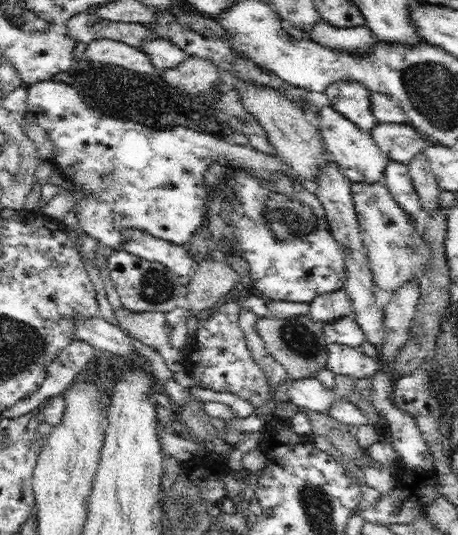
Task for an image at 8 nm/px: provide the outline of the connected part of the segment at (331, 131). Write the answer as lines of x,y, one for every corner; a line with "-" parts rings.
330,105
320,109
320,133
325,151
352,183
377,183
384,176
390,158
374,143
371,134
361,132
357,124
347,120

